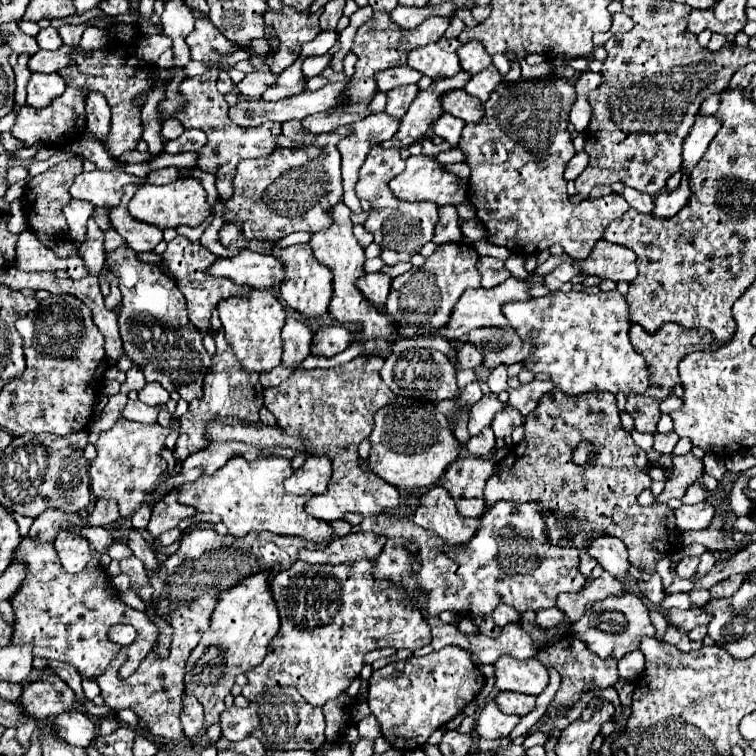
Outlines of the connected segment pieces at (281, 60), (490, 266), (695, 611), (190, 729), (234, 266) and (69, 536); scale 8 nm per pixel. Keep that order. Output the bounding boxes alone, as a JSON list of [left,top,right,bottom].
[[250,8,323,74],[478,256,510,288],[666,608,712,632],[180,696,206,738],[208,250,286,288],[54,530,92,572]]

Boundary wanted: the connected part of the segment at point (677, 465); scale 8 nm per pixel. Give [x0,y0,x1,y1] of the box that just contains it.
[656,454,704,504]

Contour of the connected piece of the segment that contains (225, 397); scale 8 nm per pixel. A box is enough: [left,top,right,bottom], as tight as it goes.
[172,330,264,460]

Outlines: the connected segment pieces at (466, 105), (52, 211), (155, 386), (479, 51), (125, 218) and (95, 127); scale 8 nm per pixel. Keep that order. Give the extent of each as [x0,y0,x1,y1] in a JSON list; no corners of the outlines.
[[440,90,484,122],[24,158,82,256],[138,382,170,406],[458,40,492,74],[110,178,162,252],[86,92,110,142]]

